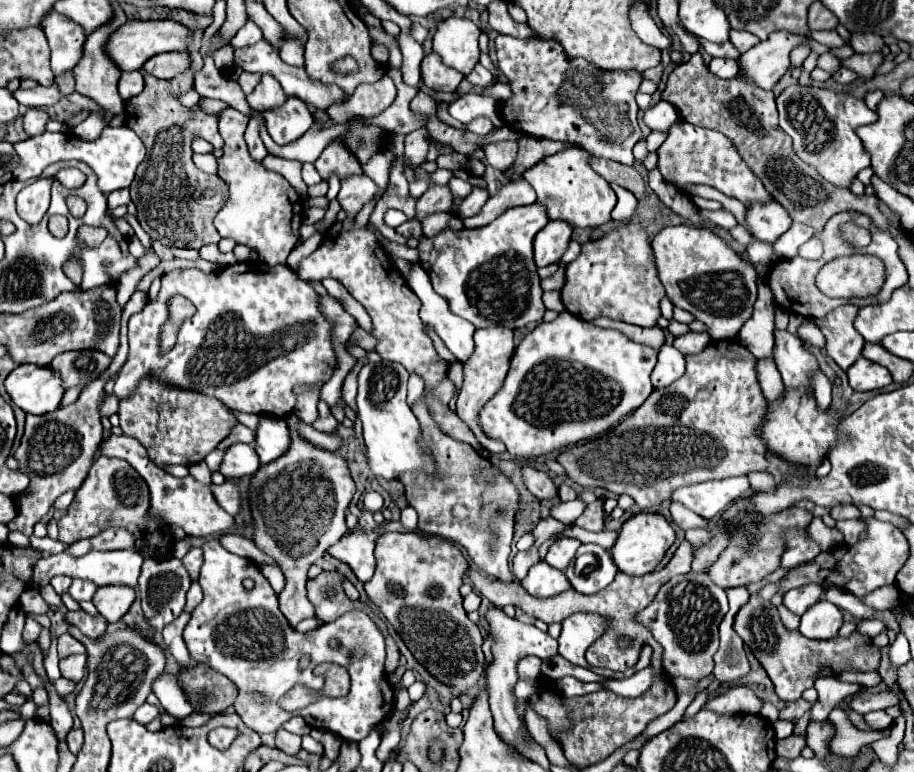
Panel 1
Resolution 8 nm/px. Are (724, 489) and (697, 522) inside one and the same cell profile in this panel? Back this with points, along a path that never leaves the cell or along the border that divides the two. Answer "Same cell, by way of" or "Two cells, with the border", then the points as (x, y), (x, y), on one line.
Two cells, with the border (670, 502), (679, 501), (689, 510), (702, 516), (707, 521)

